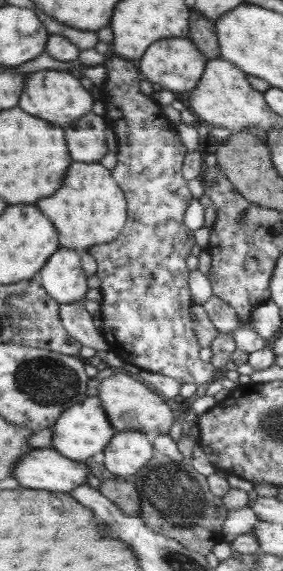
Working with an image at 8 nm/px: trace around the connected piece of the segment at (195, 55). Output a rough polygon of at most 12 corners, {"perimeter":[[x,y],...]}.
{"perimeter":[[165,38],[137,60],[143,78],[163,74],[197,88],[208,58],[189,38]]}

